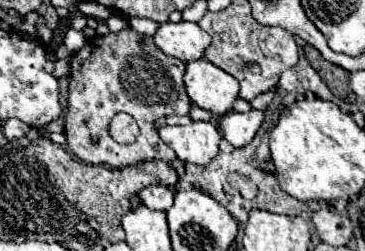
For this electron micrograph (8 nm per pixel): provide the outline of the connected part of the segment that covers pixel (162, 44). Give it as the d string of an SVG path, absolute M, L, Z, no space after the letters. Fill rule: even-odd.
M163 23L155 33L155 45L171 57L181 61L195 61L205 57L205 49L213 43L211 35L203 31L197 23Z

